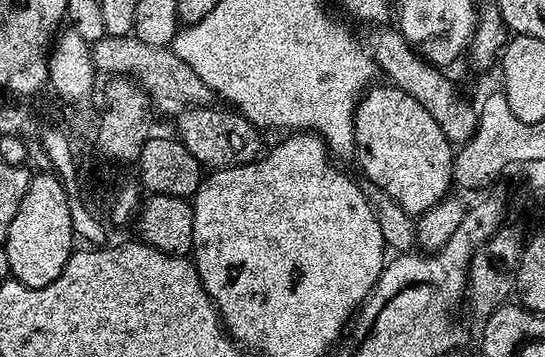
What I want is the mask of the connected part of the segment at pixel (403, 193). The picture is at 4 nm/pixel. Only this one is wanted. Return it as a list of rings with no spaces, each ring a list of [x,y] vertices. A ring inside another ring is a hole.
[[[395,86],[376,87],[369,87],[356,105],[354,156],[355,159],[360,159],[360,172],[407,210],[412,208],[412,196],[443,198],[449,195],[454,188],[454,148],[446,134],[442,134],[442,126],[430,118],[430,110],[422,107],[409,92],[403,92]]]

